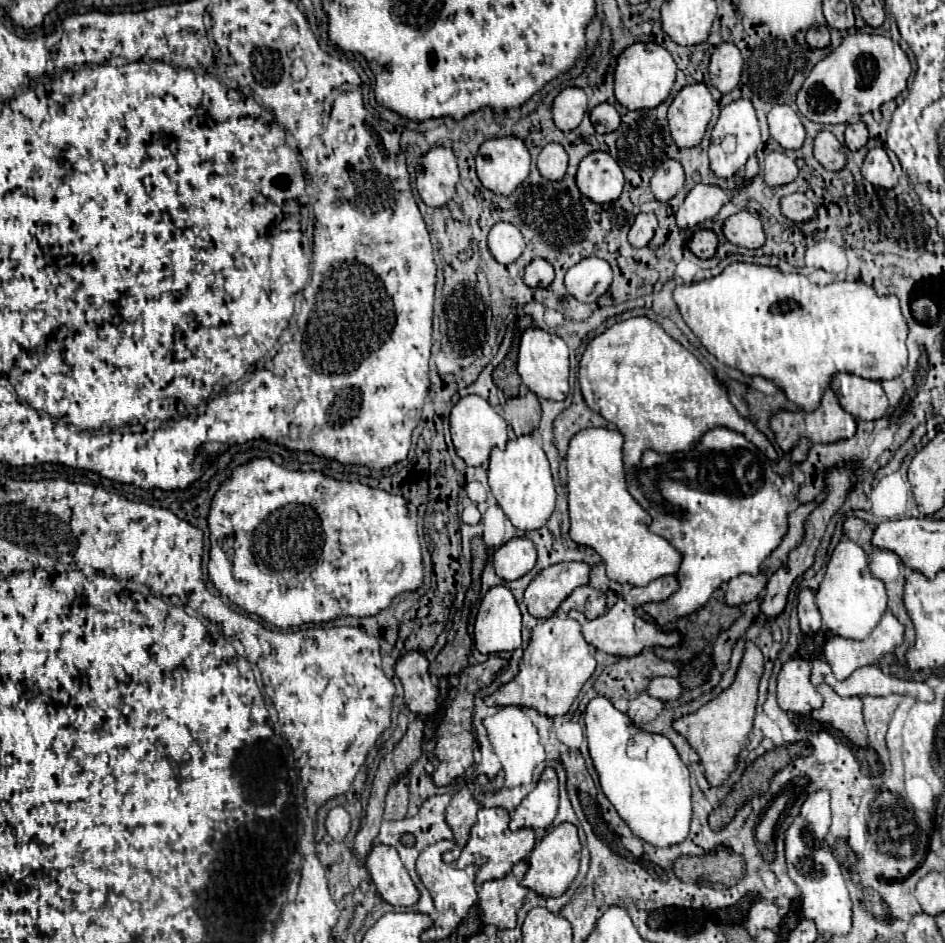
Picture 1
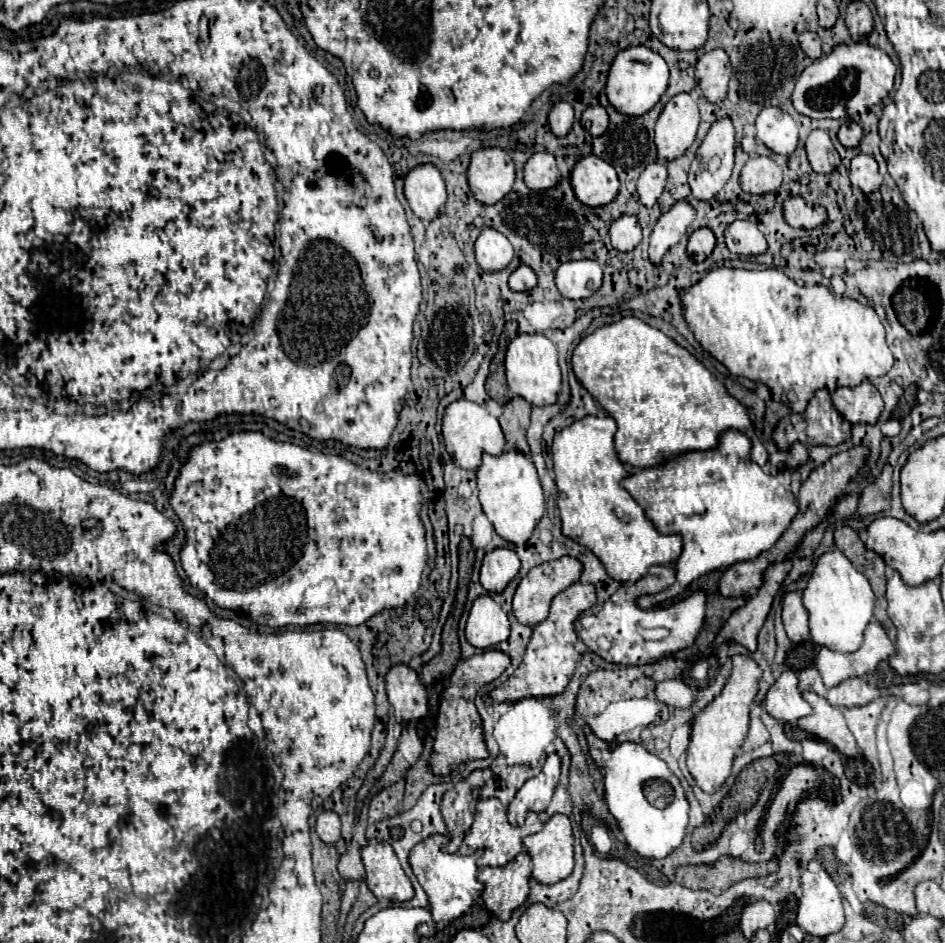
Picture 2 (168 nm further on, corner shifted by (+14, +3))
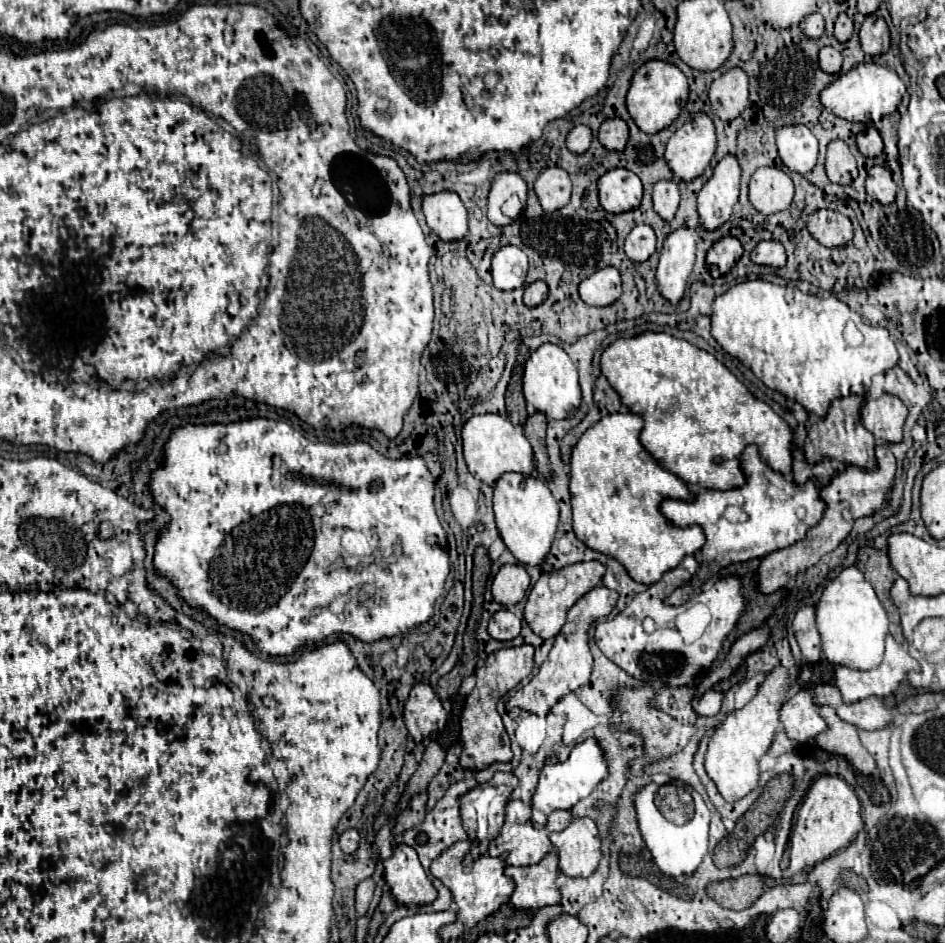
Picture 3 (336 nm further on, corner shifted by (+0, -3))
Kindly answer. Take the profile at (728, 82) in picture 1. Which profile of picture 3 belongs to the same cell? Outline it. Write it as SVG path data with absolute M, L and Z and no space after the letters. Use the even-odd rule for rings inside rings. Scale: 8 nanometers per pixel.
M734 67L720 75L710 85L710 109L722 121L730 121L742 115L748 107L748 77L740 67Z

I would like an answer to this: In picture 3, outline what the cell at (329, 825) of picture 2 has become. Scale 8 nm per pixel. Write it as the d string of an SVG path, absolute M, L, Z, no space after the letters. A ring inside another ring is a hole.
M348 829L340 835L340 847L344 853L354 853L358 849L358 841L360 841L360 835L356 829Z

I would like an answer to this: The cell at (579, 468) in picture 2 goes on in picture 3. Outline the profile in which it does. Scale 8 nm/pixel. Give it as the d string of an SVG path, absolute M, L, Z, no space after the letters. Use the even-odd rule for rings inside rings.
M612 413L610 417L602 417L594 427L590 427L576 447L572 449L570 459L570 495L572 495L572 515L574 515L574 533L576 537L594 551L614 557L620 561L628 575L644 585L652 585L662 579L662 575L680 565L686 555L694 555L702 549L706 537L700 525L676 527L662 513L660 503L664 499L682 499L692 501L694 493L690 487L672 471L664 469L640 443L642 417L638 413Z

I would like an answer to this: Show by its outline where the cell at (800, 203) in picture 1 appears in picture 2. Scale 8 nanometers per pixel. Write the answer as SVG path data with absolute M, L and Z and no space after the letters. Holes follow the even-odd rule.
M788 197L782 203L784 219L790 227L802 227L802 229L814 229L822 223L826 223L826 209L820 205L808 205L802 197Z

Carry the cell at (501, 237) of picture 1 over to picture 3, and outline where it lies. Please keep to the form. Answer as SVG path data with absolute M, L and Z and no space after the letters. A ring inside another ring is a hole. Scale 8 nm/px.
M514 245L502 247L492 259L492 281L502 291L512 291L524 285L528 271L528 257Z

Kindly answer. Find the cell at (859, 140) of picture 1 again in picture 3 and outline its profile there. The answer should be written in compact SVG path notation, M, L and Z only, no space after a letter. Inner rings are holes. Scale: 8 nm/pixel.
M872 127L866 129L866 131L862 131L862 133L858 135L856 143L858 143L860 153L866 155L866 157L878 157L878 155L882 153L882 137L880 137L880 133L878 133L876 129L872 129Z

